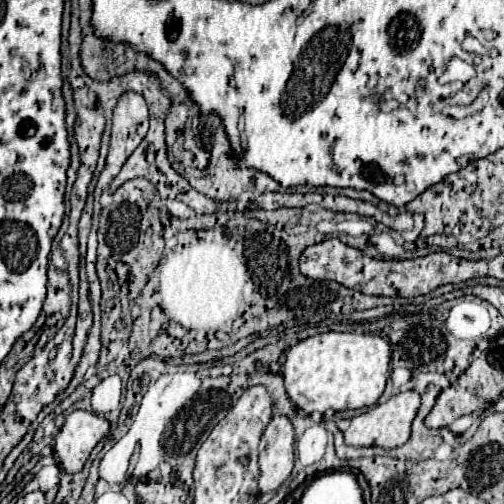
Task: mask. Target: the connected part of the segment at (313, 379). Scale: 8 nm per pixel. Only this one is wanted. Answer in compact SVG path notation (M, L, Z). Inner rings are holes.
M334 331L314 335L296 343L286 353L286 363L282 365L286 393L292 403L308 413L372 407L384 393L390 377L390 359L390 343L378 335Z

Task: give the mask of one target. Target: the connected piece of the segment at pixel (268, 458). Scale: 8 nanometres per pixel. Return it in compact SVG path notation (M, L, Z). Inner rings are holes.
M284 415L272 417L260 439L260 491L276 491L294 467L294 427Z

